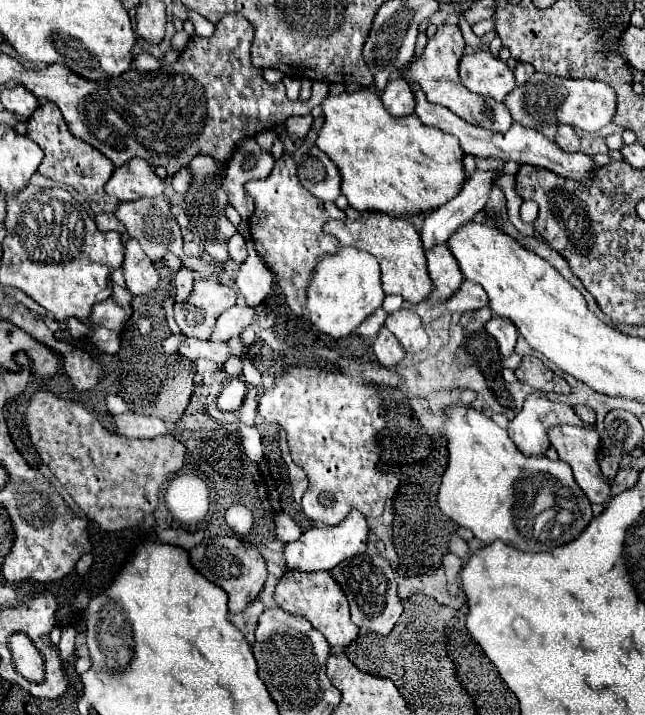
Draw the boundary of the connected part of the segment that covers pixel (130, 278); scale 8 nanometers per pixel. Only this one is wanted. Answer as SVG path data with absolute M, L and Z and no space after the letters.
M136 239L124 241L124 279L126 287L132 295L144 295L158 287L158 271L152 261L144 255L140 243Z

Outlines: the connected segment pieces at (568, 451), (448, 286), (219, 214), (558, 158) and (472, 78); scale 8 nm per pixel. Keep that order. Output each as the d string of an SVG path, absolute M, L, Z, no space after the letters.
M560 425L550 428L548 437L550 445L557 450L560 461L564 461L564 463L568 463L572 467L574 481L586 493L586 497L590 499L590 503L604 503L610 497L610 483L600 473L598 459L596 459L596 449L600 447L598 431L596 429L586 429L573 425Z
M440 243L432 247L426 253L428 259L428 273L434 283L432 297L426 303L444 303L456 289L460 289L460 283L464 281L464 275L460 273L460 267L456 265L456 259L452 257L446 243Z
M198 155L188 163L188 169L190 169L192 179L194 179L188 193L184 195L184 201L188 205L190 221L192 221L192 225L196 225L196 233L198 233L206 253L210 253L216 261L224 263L228 259L226 243L236 233L236 227L224 215L224 207L228 205L228 195L222 189L222 179L224 179L224 173L226 173L226 165L216 161L210 155Z
M410 83L412 87L412 93L414 93L414 99L416 99L416 109L414 113L420 117L420 121L424 125L432 125L432 127L440 127L442 131L446 133L452 133L460 139L460 147L464 147L464 153L472 153L472 155L478 155L478 157L498 157L498 159L504 159L504 161L518 161L518 163L528 163L528 165L536 165L536 167L544 167L544 169L550 169L562 177L572 177L572 179L588 179L590 177L590 171L596 167L594 161L584 155L584 153L562 153L554 141L548 141L542 133L538 133L536 129L530 129L530 127L524 127L520 123L512 123L512 127L504 133L488 133L488 129L480 129L476 125L470 125L466 123L464 119L460 119L458 115L454 115L450 109L442 107L442 105L434 105L426 99L422 87L418 83Z
M476 51L470 55L462 55L458 75L460 81L472 93L480 93L496 101L504 101L504 97L516 87L514 73L502 59L492 57L490 51Z

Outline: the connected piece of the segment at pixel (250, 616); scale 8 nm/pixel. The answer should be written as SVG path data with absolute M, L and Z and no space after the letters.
M252 601L242 613L236 613L236 615L230 615L230 621L244 633L246 641L252 645L254 641L254 629L258 625L258 615L264 611L264 603L262 601Z

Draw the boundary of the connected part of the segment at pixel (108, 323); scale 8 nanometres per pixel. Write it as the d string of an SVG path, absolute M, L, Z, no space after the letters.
M108 297L102 303L96 303L92 309L92 321L100 323L108 329L114 329L114 331L122 331L126 327L128 319L130 319L130 315L126 313L126 309L120 307L112 297Z

